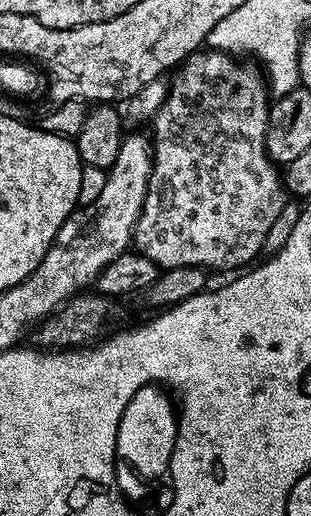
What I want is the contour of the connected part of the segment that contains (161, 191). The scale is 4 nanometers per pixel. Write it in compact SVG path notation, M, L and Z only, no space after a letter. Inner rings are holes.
M211 48L197 50L195 54L185 58L179 69L175 71L175 74L177 73L176 79L171 79L166 100L162 104L162 108L158 108L156 117L150 123L150 137L154 147L152 151L152 175L150 176L144 207L136 225L134 246L139 253L147 256L161 270L173 270L183 266L203 266L209 271L215 272L215 270L232 269L232 271L235 271L237 268L247 267L253 261L251 258L255 254L259 255L261 253L267 232L273 227L274 220L277 220L279 213L282 212L286 201L286 190L282 185L281 171L280 174L276 171L279 170L277 163L273 162L266 148L270 91L265 75L255 65L252 65L252 67L247 66L247 64L252 65L247 61L237 60L233 55L223 54L221 50Z

